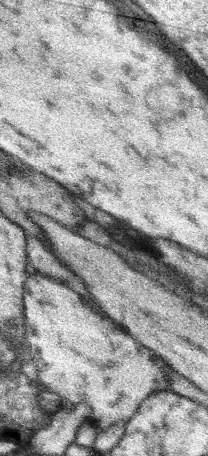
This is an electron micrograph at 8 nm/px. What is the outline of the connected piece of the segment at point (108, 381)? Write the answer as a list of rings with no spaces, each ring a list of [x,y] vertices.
[[[36,272],[33,275],[29,275],[24,285],[23,305],[25,306],[25,338],[27,339],[30,351],[32,352],[31,358],[38,368],[38,381],[41,383],[41,387],[46,392],[58,394],[61,399],[70,400],[74,405],[80,403],[87,404],[91,408],[89,422],[100,427],[100,430],[105,430],[110,426],[114,426],[116,422],[127,423],[148,396],[152,393],[169,390],[167,387],[169,386],[168,374],[166,374],[166,370],[164,370],[166,362],[164,362],[152,349],[146,348],[141,342],[138,342],[133,336],[130,336],[112,319],[97,313],[81,294],[74,292],[68,285],[62,284],[60,281],[49,277],[44,273]]]

